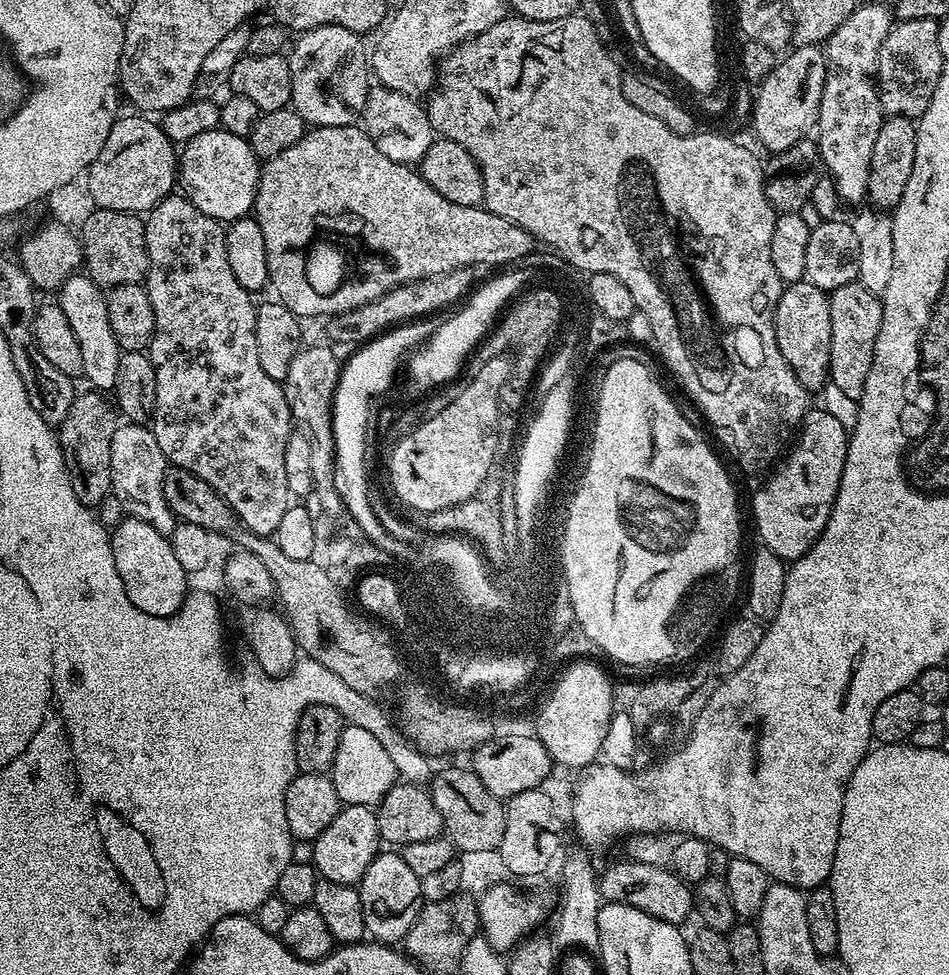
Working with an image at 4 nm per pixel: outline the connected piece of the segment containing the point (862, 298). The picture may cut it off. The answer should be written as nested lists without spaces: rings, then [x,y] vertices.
[[[855,282],[835,289],[830,302],[830,383],[838,386],[850,398],[859,401],[866,390],[866,378],[874,362],[874,342],[878,342],[878,326],[882,326],[882,300],[863,282]]]

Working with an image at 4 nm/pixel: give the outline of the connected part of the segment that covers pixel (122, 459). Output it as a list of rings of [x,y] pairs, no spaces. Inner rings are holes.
[[[131,422],[116,427],[114,442],[110,442],[111,493],[118,496],[128,516],[150,522],[154,530],[167,537],[171,537],[178,523],[164,493],[164,474],[169,468],[168,459],[162,454],[162,446],[158,446],[158,438],[154,438],[151,427]]]

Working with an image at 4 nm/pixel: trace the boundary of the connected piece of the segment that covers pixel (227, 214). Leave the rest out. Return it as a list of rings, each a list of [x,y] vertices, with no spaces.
[[[222,127],[206,130],[206,134],[198,134],[198,138],[187,140],[179,153],[178,188],[190,203],[198,206],[198,210],[202,210],[202,214],[221,222],[240,220],[253,211],[261,167],[260,157],[254,154],[251,144],[245,137],[230,134]]]

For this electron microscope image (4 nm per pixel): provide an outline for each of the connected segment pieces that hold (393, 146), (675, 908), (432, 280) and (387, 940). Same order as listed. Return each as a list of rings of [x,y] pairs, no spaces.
[[[383,86],[373,87],[369,91],[362,113],[362,127],[374,146],[386,154],[386,158],[409,166],[419,165],[434,139],[427,107],[415,96],[407,96]]]
[[[629,858],[616,860],[605,872],[598,876],[601,901],[622,906],[634,906],[634,910],[642,910],[642,914],[650,914],[667,924],[683,925],[683,920],[693,915],[694,892],[687,884],[683,884],[671,868],[661,864],[650,865]]]
[[[459,268],[453,272],[447,272],[444,276],[430,276],[426,280],[402,284],[370,304],[363,304],[354,310],[343,312],[341,316],[331,317],[327,321],[328,336],[340,344],[360,346],[397,325],[415,321],[417,318],[431,317],[431,312],[440,312],[443,308],[450,307],[451,304],[459,305],[473,287],[472,274],[474,274],[472,268]]]
[[[396,850],[381,851],[374,862],[366,866],[366,874],[362,874],[358,887],[362,898],[364,930],[373,941],[389,946],[399,945],[403,941],[425,903],[421,879],[421,876],[414,874],[414,870],[410,870],[410,866],[406,866]]]

